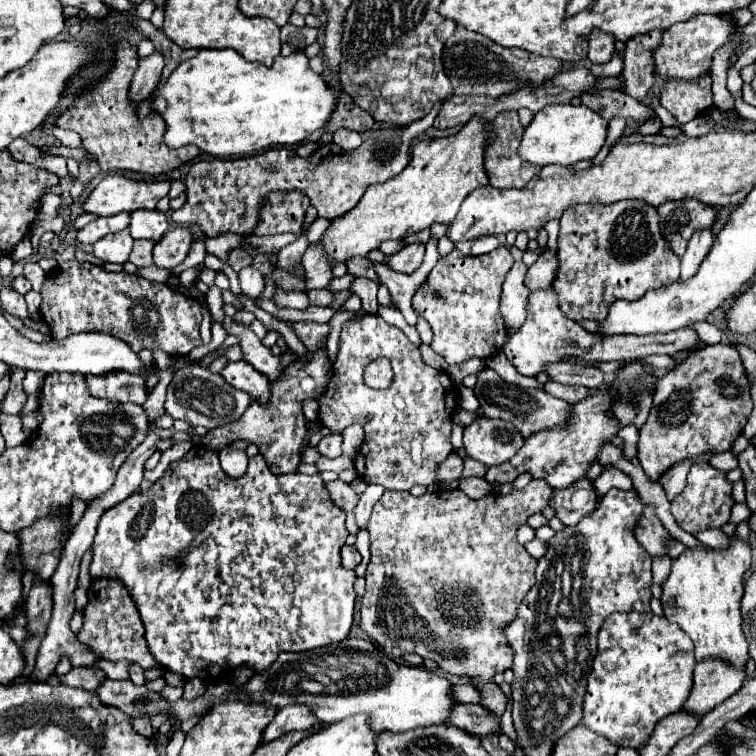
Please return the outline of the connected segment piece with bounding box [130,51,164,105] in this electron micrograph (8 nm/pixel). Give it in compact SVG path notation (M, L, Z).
M154 51L146 59L140 59L140 65L130 83L130 101L134 105L140 103L140 99L144 99L144 95L148 95L148 91L152 91L156 87L156 83L160 81L160 75L162 75L162 67L164 67L164 59L158 51Z

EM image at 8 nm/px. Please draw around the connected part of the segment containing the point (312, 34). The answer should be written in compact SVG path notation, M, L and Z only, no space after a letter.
M284 25L282 29L282 55L288 57L292 51L302 51L308 45L312 45L318 37L318 31L312 27L294 27L294 25Z

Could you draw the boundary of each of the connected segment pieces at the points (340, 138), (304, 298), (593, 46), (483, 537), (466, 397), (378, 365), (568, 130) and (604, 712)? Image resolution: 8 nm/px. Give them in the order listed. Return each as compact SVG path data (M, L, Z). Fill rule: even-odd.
M338 129L334 131L334 143L344 147L344 149L356 149L362 143L362 135L350 129Z
M276 289L274 294L274 303L280 307L292 307L292 309L306 309L308 303L308 295L304 291L290 291L284 293L282 289Z
M594 31L588 41L588 59L592 63L606 63L610 61L614 53L614 39L608 39L608 35L600 35L600 31Z
M532 479L524 489L512 489L512 493L504 497L490 493L480 501L468 499L460 489L426 493L422 497L412 497L408 491L386 489L368 521L372 557L366 569L366 595L360 601L360 627L364 633L392 659L400 659L404 653L418 653L424 659L436 661L440 669L450 675L490 681L496 673L510 669L512 649L508 649L508 641L500 631L504 623L512 621L516 607L536 581L536 559L518 545L516 529L548 505L552 491L542 479ZM460 587L466 591L464 595L456 591ZM454 605L460 607L462 613L452 613L450 607Z
M460 387L460 407L466 409L466 411L472 411L472 413L480 411L480 403L478 403L478 399L476 399L472 389Z
M378 359L376 363L370 363L364 371L364 381L366 385L374 387L374 389L384 389L388 387L390 383L390 377L392 377L392 369L390 369L390 363L386 359Z
M548 105L538 111L528 129L524 129L518 155L534 167L544 167L548 163L574 165L582 159L594 159L604 145L606 127L608 123L598 119L598 115L584 105Z
M610 615L598 635L598 655L588 679L582 723L620 747L638 749L648 741L662 717L680 711L692 689L694 667L692 641L662 615Z

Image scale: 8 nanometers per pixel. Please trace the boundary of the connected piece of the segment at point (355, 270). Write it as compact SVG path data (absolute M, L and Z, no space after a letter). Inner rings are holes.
M364 257L364 259L350 259L346 263L346 267L348 267L348 273L352 273L354 277L366 277L366 279L372 279L374 283L380 285L380 277L374 271L374 263L368 257Z

